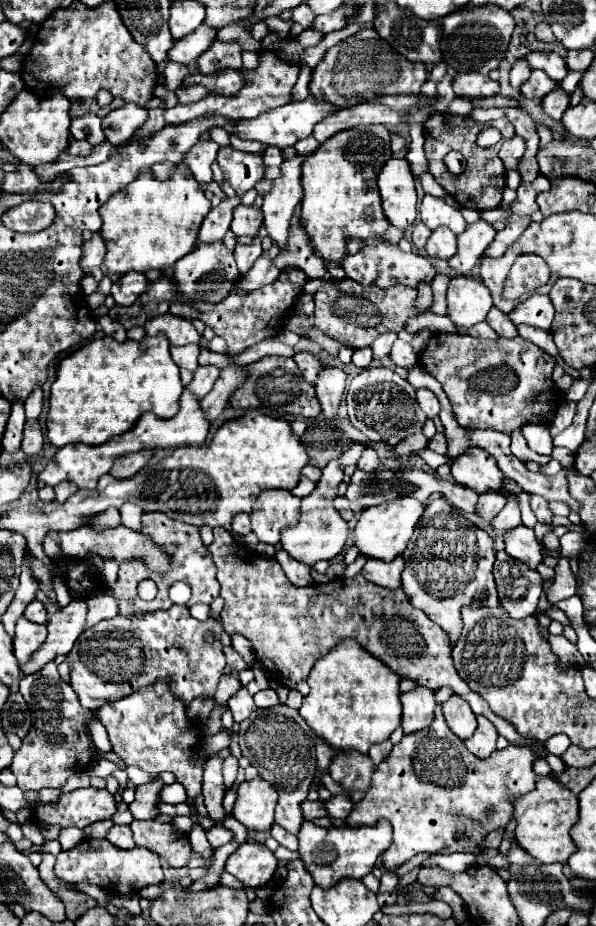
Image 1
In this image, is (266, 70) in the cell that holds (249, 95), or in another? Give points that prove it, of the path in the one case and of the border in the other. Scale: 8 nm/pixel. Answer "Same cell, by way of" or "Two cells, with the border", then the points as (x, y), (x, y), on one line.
Same cell, by way of (258, 92)

